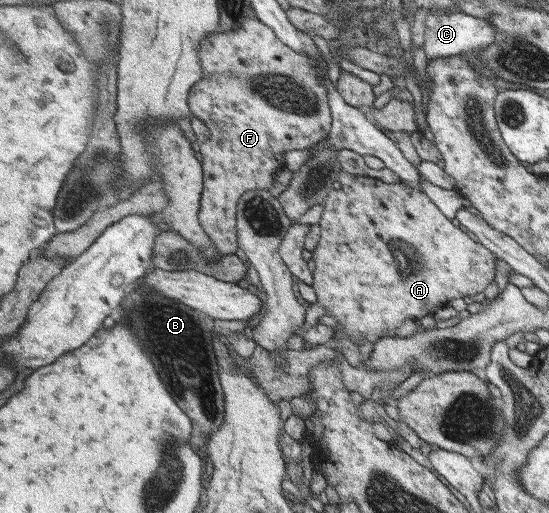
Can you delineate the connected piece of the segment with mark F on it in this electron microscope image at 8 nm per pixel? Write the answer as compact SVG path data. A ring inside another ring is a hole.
M256 18L246 19L244 25L236 27L235 30L230 30L229 32L220 32L220 30L218 30L216 34L207 36L205 40L200 42L200 58L202 58L206 75L204 75L202 81L198 81L198 84L194 86L192 98L188 100L188 104L190 104L192 112L194 112L194 116L198 116L200 120L204 120L204 122L210 126L212 136L210 136L208 142L196 144L196 146L200 146L200 150L202 150L202 152L199 153L204 156L204 192L202 193L199 218L206 232L210 235L216 247L219 248L219 254L221 256L231 255L236 252L237 248L240 248L238 235L238 216L240 216L238 213L238 201L240 201L240 197L249 190L270 188L270 184L272 184L272 174L282 166L282 154L284 154L286 150L302 150L306 147L313 146L325 138L327 132L330 130L331 113L328 106L326 106L327 88L324 88L324 86L320 84L320 76L322 76L322 68L325 68L325 63L320 63L320 69L318 69L318 63L316 63L312 57L308 57L306 53L298 53L298 51L284 44L282 40L274 34L271 27L266 26ZM318 100L324 100L324 106L320 106Z

